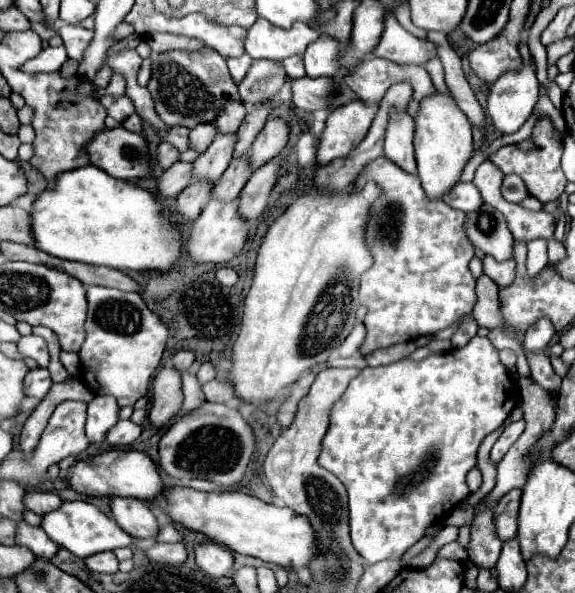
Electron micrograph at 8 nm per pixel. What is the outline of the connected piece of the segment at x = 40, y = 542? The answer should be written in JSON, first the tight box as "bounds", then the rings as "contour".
{"bounds":[17,521,57,559],"contour":[[[21,521],[17,525],[17,545],[21,547],[27,547],[31,549],[37,557],[45,557],[45,559],[51,559],[55,553],[57,553],[57,545],[47,537],[47,533],[41,529],[41,527],[33,527],[33,525],[27,525],[25,521]]]}

